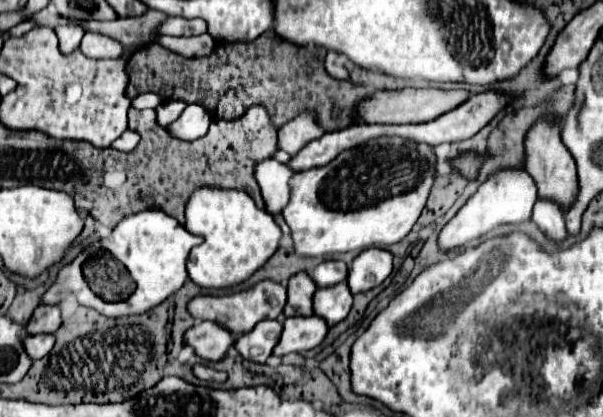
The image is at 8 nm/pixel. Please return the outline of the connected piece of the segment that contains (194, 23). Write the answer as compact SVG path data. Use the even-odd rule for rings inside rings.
M166 18L166 22L160 26L160 32L168 34L168 36L198 36L198 34L204 34L206 30L208 30L208 26L200 18L196 18L196 20Z

